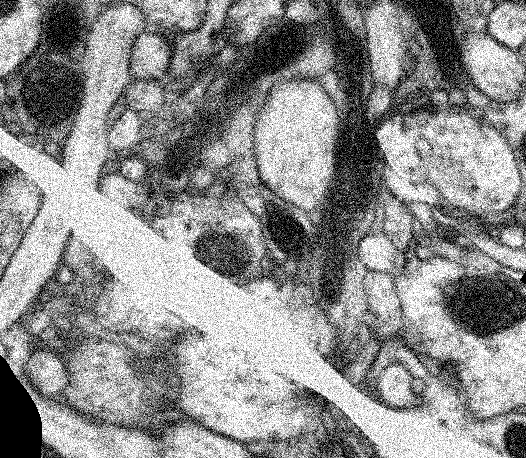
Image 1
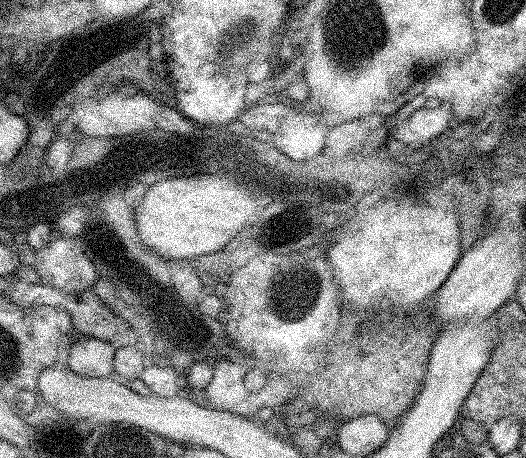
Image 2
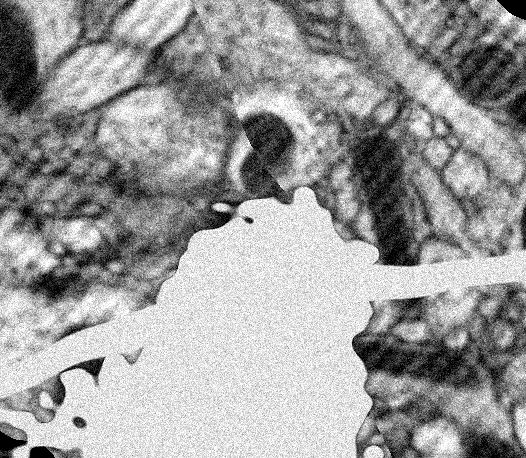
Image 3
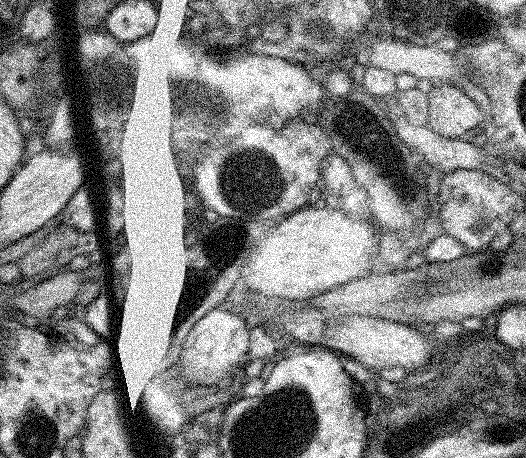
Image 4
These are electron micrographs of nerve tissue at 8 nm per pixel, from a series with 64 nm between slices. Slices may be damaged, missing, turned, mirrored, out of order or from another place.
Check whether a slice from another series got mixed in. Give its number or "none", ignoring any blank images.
none

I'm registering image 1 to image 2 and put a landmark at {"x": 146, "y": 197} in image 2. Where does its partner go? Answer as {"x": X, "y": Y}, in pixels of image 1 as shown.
{"x": 321, "y": 94}

